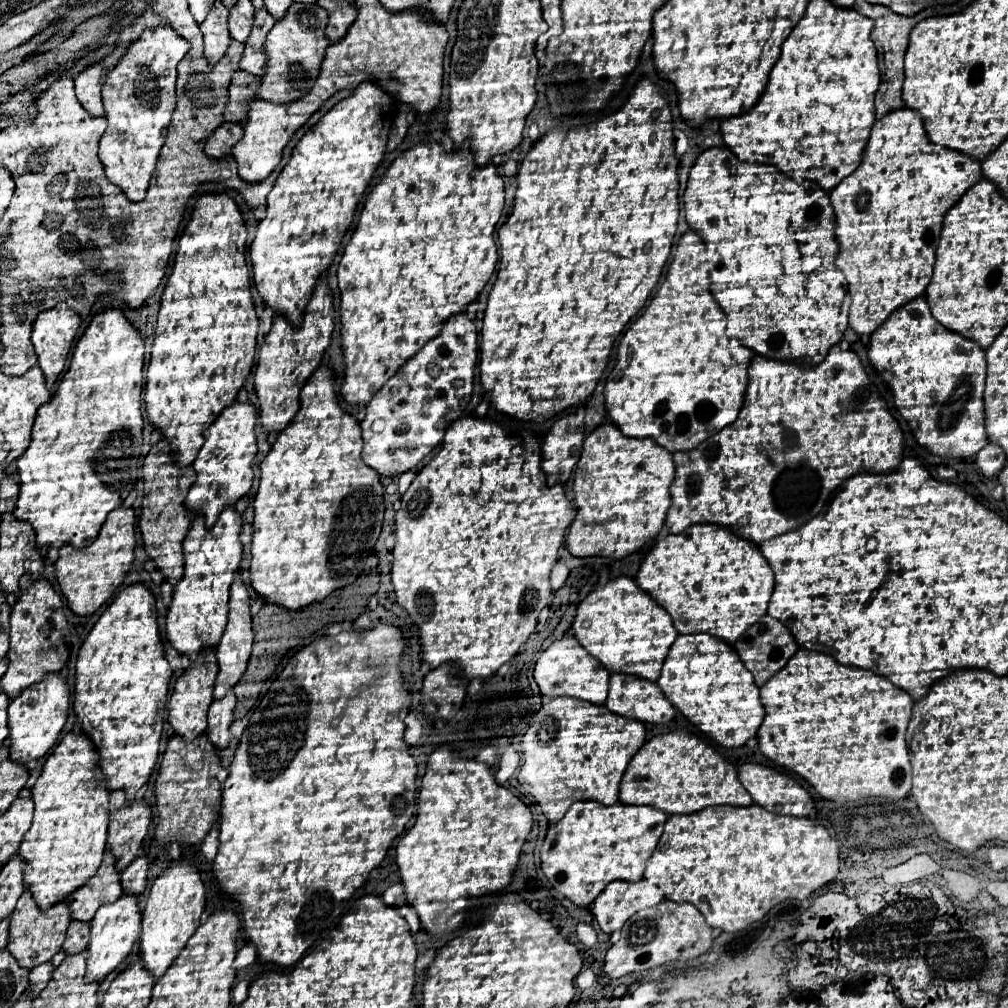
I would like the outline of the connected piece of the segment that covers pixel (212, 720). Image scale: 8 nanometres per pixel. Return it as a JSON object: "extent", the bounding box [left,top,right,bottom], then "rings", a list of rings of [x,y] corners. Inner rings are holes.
{"extent":[207,693,235,751],"rings":[[[229,693],[221,701],[213,701],[209,707],[209,727],[207,737],[217,751],[229,745],[229,727],[233,723],[233,709],[235,709],[235,693]]]}

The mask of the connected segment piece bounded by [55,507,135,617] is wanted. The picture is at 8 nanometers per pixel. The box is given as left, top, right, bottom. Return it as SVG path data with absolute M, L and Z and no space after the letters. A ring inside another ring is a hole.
M117 507L109 513L107 521L103 523L99 537L83 547L73 549L71 545L63 545L59 549L59 559L55 563L55 577L61 587L61 593L65 595L69 609L75 615L93 615L103 603L111 601L117 593L117 589L123 585L123 579L133 563L133 549L135 549L135 513L133 509Z

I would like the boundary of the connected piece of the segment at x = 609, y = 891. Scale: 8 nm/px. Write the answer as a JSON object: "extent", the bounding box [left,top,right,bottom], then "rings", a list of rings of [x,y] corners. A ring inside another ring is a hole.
{"extent":[591,879,661,935],"rings":[[[641,879],[637,883],[613,881],[595,899],[591,913],[595,915],[601,931],[611,935],[613,931],[619,931],[631,915],[657,905],[661,899],[661,889],[649,879]]]}

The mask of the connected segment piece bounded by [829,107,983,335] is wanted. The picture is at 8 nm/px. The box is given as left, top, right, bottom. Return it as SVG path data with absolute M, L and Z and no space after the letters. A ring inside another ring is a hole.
M903 107L875 121L861 165L829 193L835 211L835 239L839 243L835 265L847 277L847 291L853 299L849 327L855 333L871 335L897 307L925 293L933 275L943 217L979 179L983 179L979 161L949 147L933 145L925 135L923 119L917 111Z

